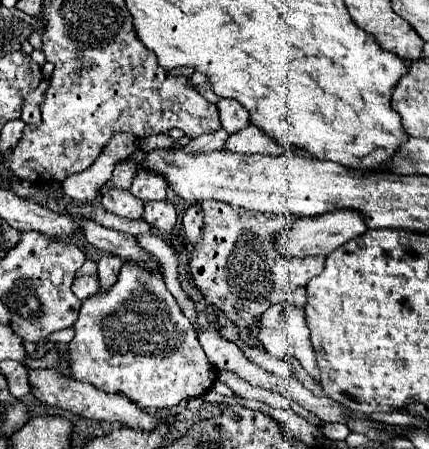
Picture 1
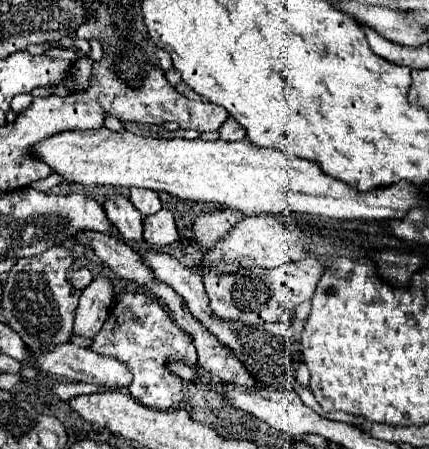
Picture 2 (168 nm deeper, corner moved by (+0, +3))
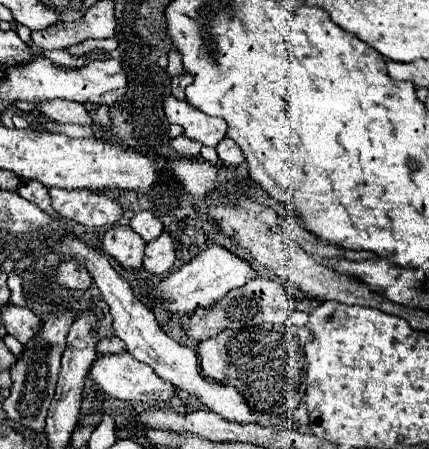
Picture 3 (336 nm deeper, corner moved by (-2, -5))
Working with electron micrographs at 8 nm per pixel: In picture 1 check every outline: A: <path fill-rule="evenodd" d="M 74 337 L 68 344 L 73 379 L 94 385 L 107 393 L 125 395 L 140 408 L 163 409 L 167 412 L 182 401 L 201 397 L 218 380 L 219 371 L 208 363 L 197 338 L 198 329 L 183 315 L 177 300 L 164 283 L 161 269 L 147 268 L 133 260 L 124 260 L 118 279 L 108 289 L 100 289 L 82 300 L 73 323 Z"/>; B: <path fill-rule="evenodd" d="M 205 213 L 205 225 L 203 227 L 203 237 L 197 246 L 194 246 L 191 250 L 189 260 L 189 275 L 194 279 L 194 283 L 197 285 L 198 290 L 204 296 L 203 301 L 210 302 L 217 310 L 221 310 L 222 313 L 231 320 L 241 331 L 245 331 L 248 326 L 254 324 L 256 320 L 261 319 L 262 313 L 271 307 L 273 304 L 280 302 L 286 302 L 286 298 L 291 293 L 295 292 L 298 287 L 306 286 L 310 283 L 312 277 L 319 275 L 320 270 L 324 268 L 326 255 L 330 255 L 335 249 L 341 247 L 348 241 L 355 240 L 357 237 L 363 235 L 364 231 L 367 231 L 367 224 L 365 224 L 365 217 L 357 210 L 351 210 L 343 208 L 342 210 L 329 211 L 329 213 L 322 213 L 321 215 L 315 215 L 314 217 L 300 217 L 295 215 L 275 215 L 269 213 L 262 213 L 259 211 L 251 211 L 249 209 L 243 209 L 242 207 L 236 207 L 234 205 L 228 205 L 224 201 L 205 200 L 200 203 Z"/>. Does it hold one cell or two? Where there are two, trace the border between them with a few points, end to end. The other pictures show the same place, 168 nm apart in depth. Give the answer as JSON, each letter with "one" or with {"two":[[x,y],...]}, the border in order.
{"A":"one","B":{"two":[[300,218],[277,236],[277,248],[287,256],[325,256]]}}

